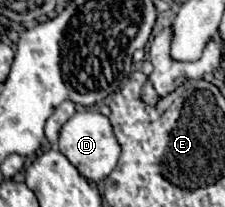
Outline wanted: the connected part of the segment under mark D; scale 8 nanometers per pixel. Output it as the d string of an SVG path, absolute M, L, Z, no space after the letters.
M79 110L75 112L59 132L59 150L69 158L69 162L93 184L107 178L113 166L117 164L121 146L113 138L113 128L109 126L109 118L99 110Z

